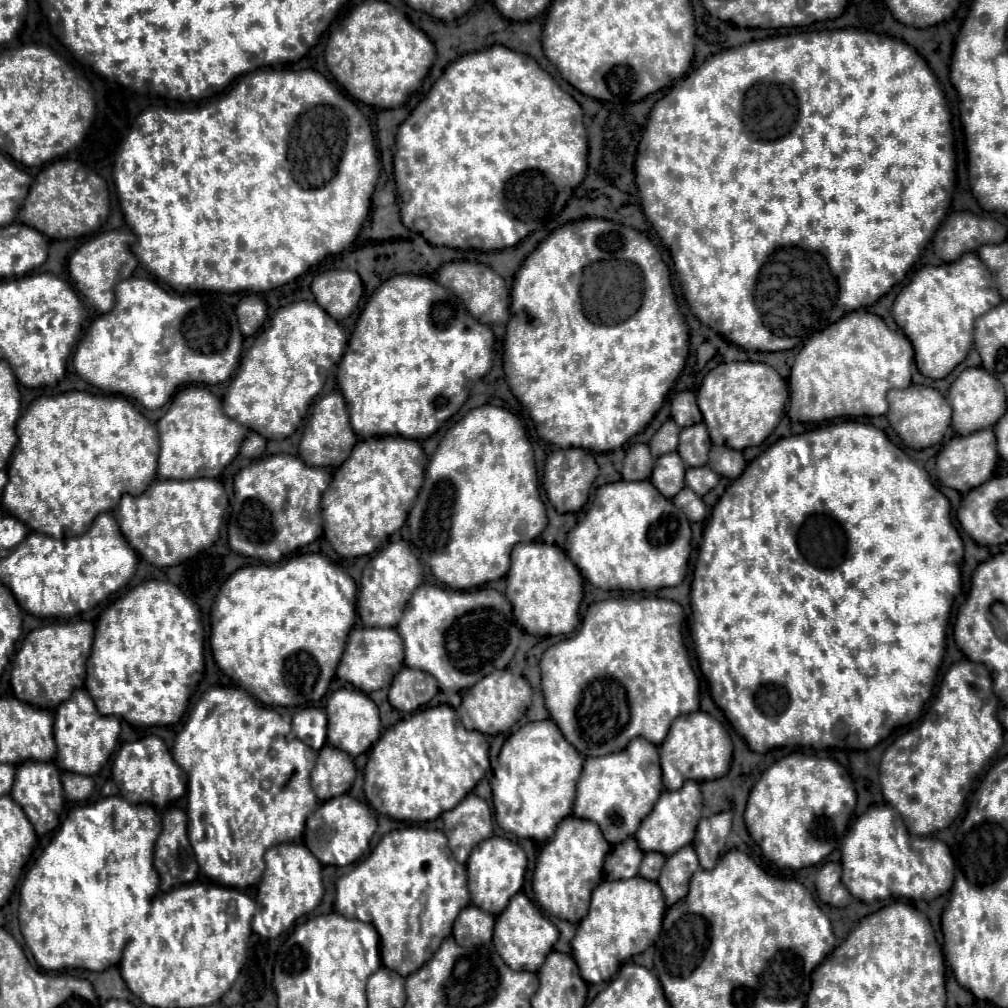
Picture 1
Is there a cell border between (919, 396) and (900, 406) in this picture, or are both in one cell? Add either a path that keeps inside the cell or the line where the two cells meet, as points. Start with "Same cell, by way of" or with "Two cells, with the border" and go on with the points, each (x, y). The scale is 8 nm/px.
Same cell, by way of (909, 402)

